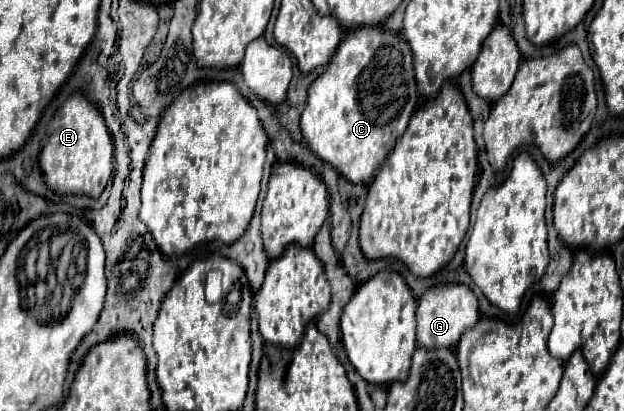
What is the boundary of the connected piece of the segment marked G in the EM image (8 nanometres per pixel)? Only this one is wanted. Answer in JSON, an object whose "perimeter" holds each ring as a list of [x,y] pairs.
{"perimeter":[[[440,284],[424,292],[416,310],[418,320],[418,346],[426,350],[454,348],[460,336],[480,320],[478,300],[474,292],[464,284]]]}

